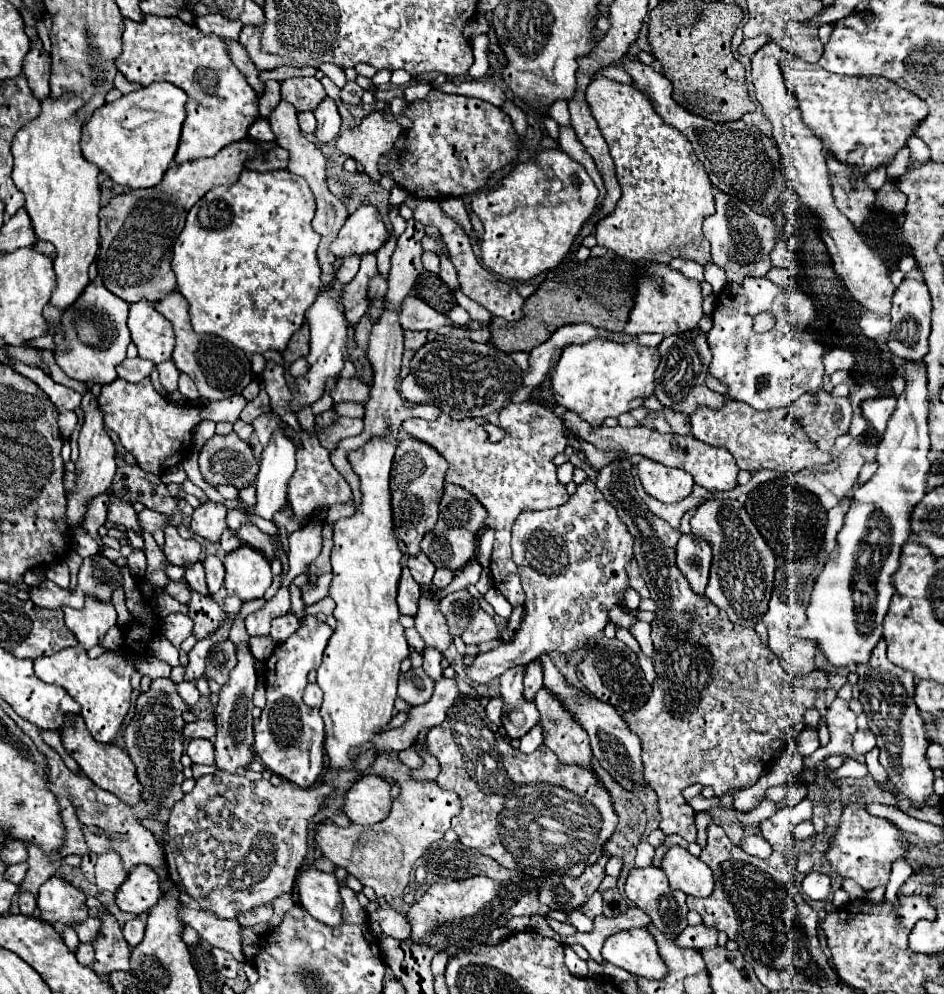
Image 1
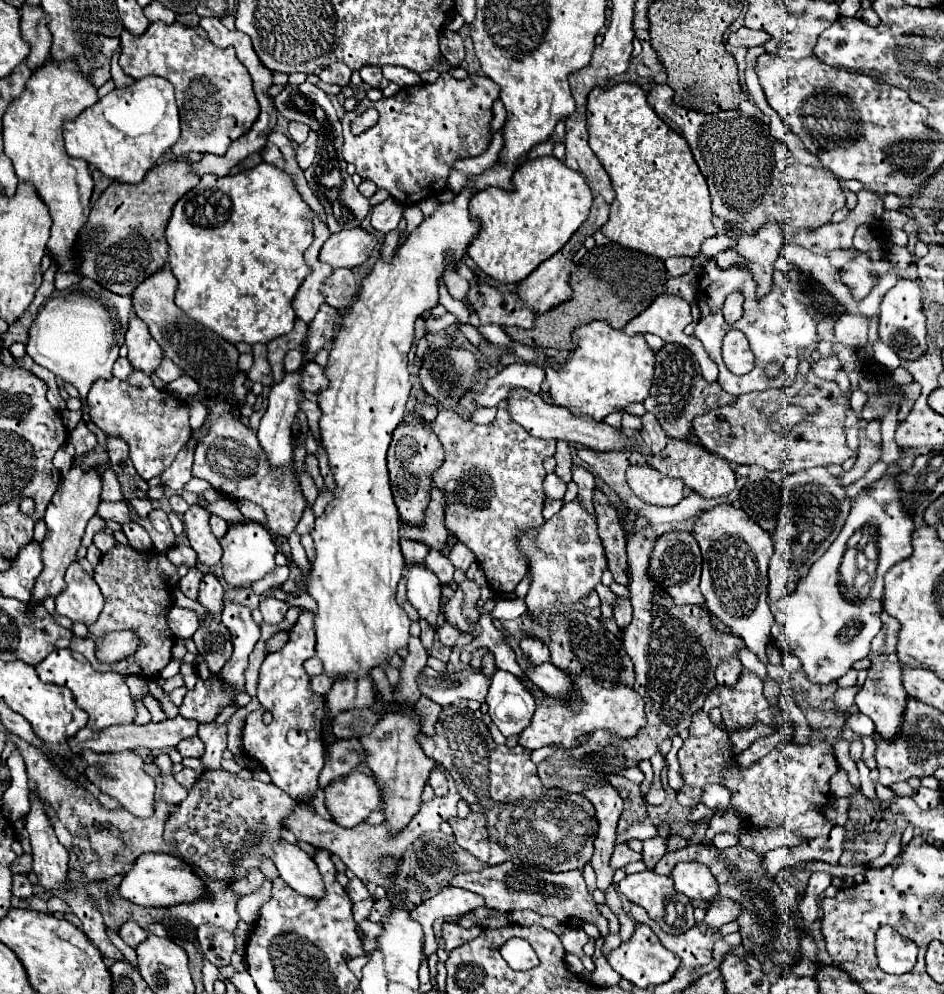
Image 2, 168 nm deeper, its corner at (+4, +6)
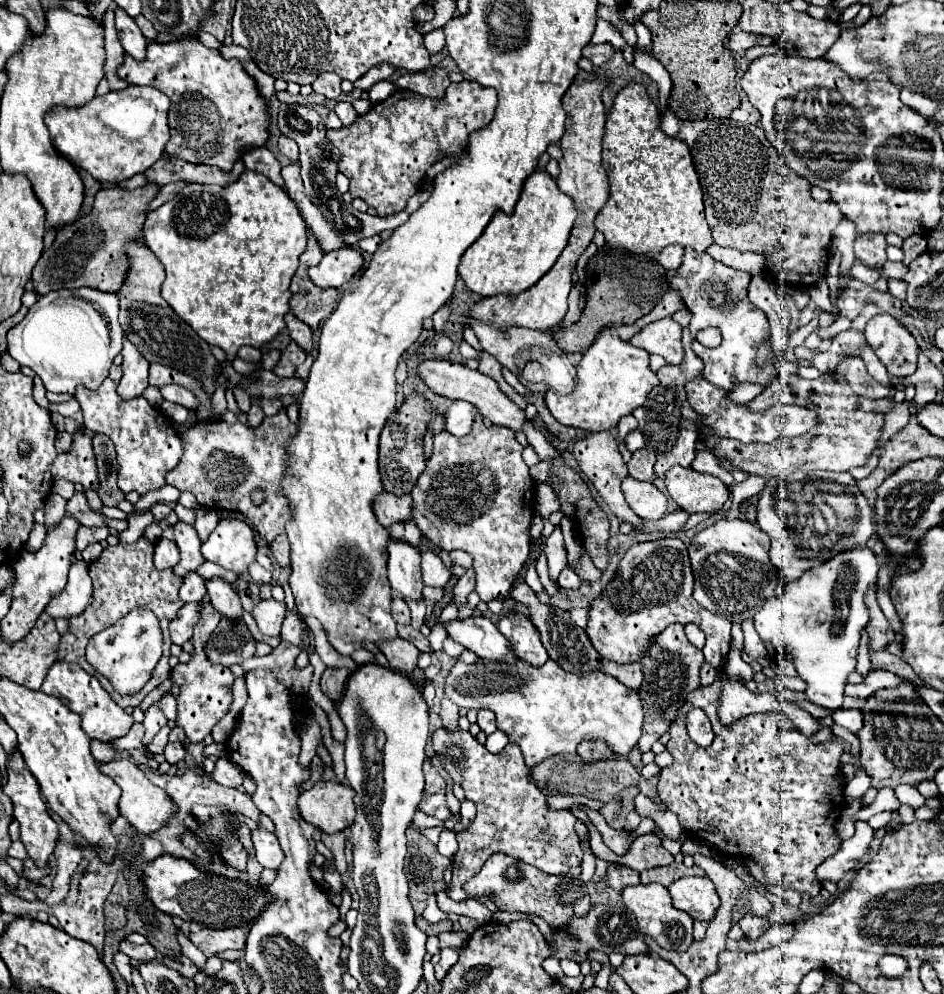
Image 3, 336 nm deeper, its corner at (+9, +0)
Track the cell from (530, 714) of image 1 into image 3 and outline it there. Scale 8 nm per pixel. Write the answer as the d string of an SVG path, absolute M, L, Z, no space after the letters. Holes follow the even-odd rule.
M478 710L478 722L476 722L478 726L480 726L480 730L488 736L488 734L492 734L492 732L496 732L496 722L494 722L494 712L490 712L490 710Z

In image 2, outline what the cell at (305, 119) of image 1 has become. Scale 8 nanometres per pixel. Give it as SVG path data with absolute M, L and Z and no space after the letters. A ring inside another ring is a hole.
M291 122L291 124L289 124L289 136L291 136L293 142L303 144L303 142L307 140L307 134L309 134L307 124L299 124L299 122Z

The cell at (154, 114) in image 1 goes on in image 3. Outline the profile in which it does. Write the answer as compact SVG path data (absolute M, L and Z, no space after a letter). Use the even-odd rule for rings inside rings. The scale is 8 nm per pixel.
M128 86L118 92L94 96L78 108L54 106L44 122L58 152L78 168L84 168L98 182L118 184L134 174L146 172L160 160L170 138L168 130L170 100L150 86Z

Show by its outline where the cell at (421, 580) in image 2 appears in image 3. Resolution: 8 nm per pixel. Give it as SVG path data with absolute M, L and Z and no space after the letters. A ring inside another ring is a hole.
M388 538L388 580L400 598L422 596L424 582L420 574L420 552L416 546Z

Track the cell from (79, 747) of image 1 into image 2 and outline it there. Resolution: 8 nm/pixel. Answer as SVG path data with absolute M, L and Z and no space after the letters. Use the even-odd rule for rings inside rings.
M83 750L81 760L87 764L85 776L107 796L115 798L125 810L129 810L135 816L151 816L153 814L153 794L155 794L155 782L151 776L143 770L143 758L135 752L111 752L111 754L99 754Z

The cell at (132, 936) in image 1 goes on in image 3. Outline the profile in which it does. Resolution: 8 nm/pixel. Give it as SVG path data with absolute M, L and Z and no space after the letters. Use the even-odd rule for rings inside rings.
M122 940L120 942L120 952L126 952L132 960L140 960L140 962L150 962L156 958L156 950L152 944L142 944L142 946L136 946L128 940Z

